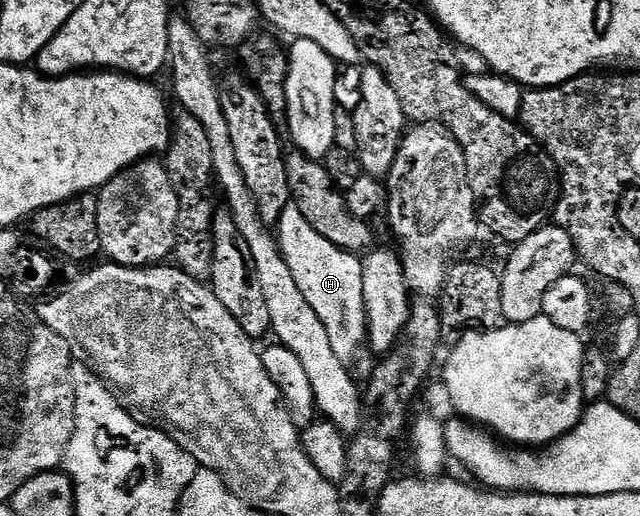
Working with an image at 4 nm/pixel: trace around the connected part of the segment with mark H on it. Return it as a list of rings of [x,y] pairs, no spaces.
[[[290,203],[283,211],[281,220],[275,226],[275,236],[280,244],[281,253],[285,256],[287,267],[291,267],[291,275],[295,275],[295,283],[299,283],[299,291],[303,291],[303,299],[311,303],[315,315],[327,327],[327,339],[331,339],[331,348],[335,355],[343,364],[352,366],[353,360],[364,350],[367,345],[367,326],[365,323],[365,300],[363,299],[363,267],[361,266],[362,258],[355,253],[348,253],[335,243],[323,239],[307,219],[303,219],[303,211],[299,211],[296,205]]]

